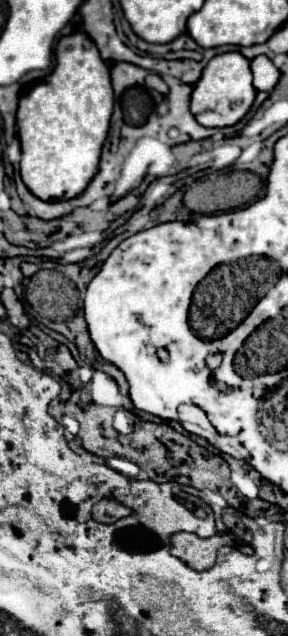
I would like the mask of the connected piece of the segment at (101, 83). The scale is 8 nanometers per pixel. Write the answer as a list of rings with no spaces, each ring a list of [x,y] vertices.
[[[77,32],[77,34],[65,36],[63,40],[59,40],[57,50],[55,50],[55,58],[57,58],[57,64],[55,64],[53,74],[51,74],[47,80],[43,80],[43,82],[39,82],[37,86],[33,86],[31,92],[25,94],[25,96],[19,100],[19,110],[17,110],[17,128],[19,128],[19,140],[21,140],[21,178],[23,178],[25,186],[31,190],[31,194],[35,194],[35,196],[41,198],[41,200],[69,200],[69,198],[79,196],[79,194],[87,188],[87,184],[93,180],[93,176],[95,176],[97,170],[99,170],[101,148],[103,148],[103,142],[105,142],[105,138],[107,138],[107,132],[109,132],[109,118],[111,118],[111,112],[113,112],[113,88],[111,88],[109,68],[107,68],[105,62],[101,60],[97,46],[93,44],[93,40],[91,40],[87,34]]]

